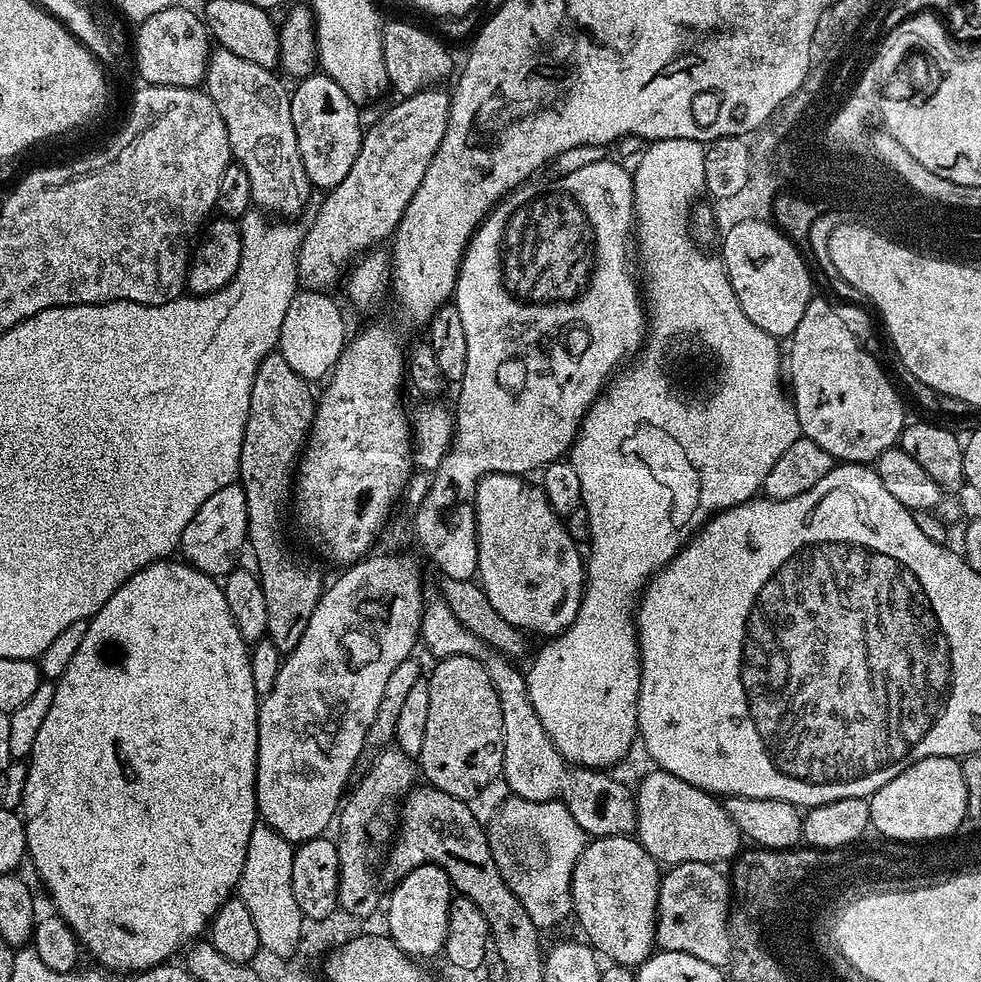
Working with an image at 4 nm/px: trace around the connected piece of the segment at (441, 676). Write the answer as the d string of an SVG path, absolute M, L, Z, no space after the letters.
M446 656L435 661L436 665L432 668L432 673L426 676L428 681L428 689L430 690L430 710L426 713L426 735L422 737L422 750L418 757L418 768L431 787L442 790L446 794L450 794L459 800L469 802L475 801L475 796L479 794L483 788L491 786L495 780L501 779L504 767L502 766L502 746L504 745L504 735L502 734L502 706L498 704L498 694L494 690L494 682L490 682L490 674L486 674L486 670L477 660L469 656Z

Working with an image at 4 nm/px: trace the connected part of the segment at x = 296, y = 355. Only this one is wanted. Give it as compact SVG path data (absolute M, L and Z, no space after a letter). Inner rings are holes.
M297 291L286 310L286 318L282 322L278 351L286 358L294 370L306 381L323 381L335 368L338 358L344 352L346 335L344 336L344 316L333 297L326 292Z

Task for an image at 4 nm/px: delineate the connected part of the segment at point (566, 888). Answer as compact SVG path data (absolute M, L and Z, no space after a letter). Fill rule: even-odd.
M514 795L507 799L496 816L496 825L490 828L492 853L510 890L526 906L530 922L547 930L573 915L572 875L584 849L586 834L574 822L574 814L570 814L563 800L530 802Z

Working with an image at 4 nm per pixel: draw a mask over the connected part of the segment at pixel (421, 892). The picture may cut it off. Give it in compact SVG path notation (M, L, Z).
M423 864L395 881L393 888L396 889L388 900L387 935L406 955L417 961L439 957L444 950L450 906L454 899L452 879L436 864Z

